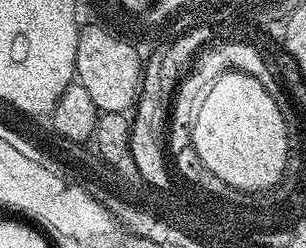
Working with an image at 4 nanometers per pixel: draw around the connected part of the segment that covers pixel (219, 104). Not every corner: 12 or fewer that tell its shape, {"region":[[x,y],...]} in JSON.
{"region":[[247,72],[214,81],[192,145],[221,178],[264,187],[286,120]]}

